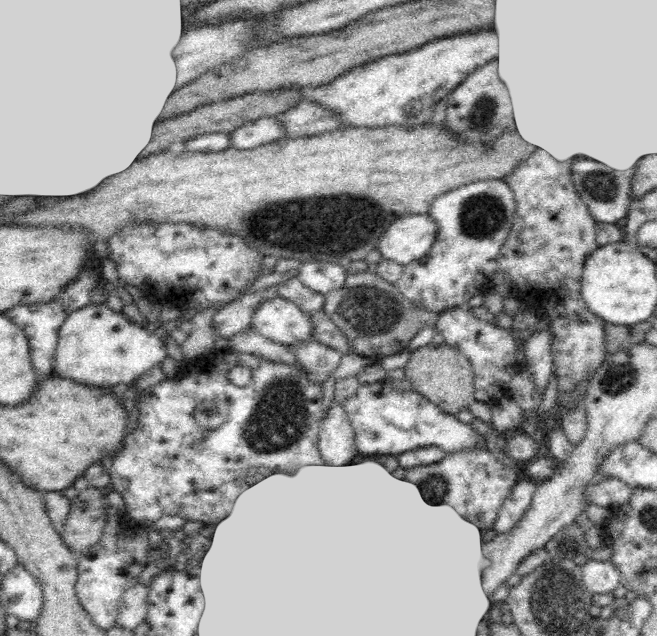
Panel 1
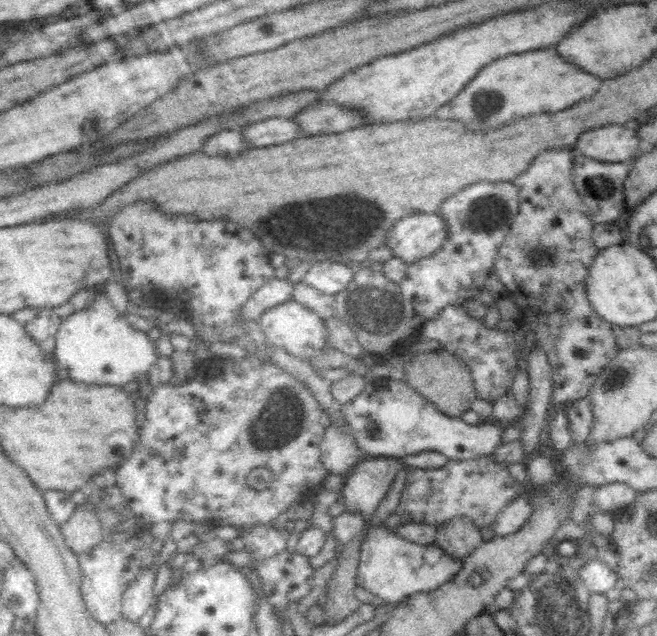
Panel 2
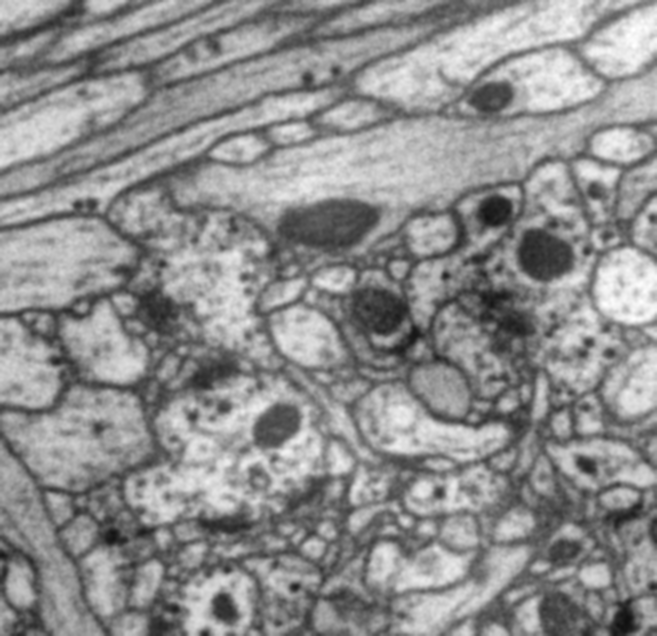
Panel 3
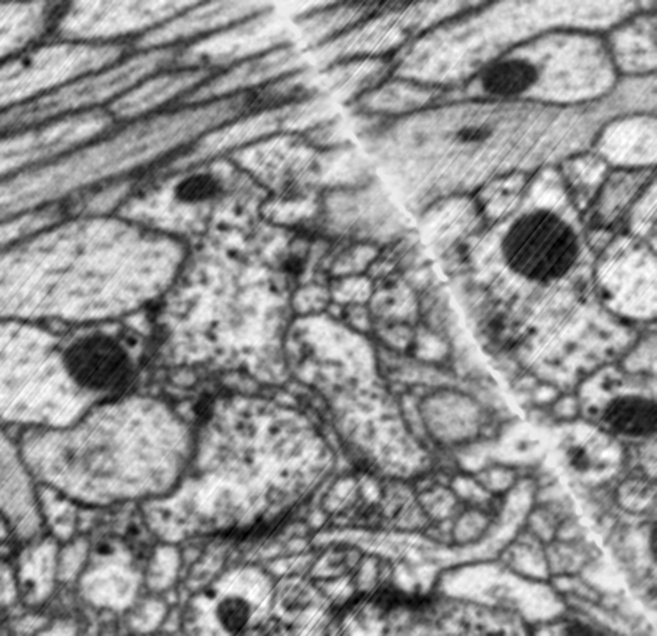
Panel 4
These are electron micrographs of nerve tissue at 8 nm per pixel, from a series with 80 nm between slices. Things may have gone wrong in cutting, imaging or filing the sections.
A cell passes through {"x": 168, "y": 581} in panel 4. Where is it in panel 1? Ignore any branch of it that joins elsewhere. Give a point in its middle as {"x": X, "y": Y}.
{"x": 133, "y": 611}

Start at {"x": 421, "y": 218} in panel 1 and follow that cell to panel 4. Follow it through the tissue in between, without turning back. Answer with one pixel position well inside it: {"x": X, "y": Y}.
{"x": 445, "y": 223}

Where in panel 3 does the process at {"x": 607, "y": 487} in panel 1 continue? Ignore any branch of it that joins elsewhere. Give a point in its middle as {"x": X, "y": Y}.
{"x": 620, "y": 499}

